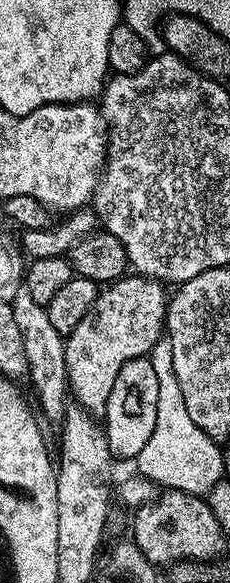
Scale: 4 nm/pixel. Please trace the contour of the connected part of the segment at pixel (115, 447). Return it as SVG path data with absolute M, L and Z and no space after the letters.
M148 357L132 359L119 369L119 377L115 377L115 389L107 401L107 409L103 416L103 426L107 445L114 457L129 455L136 457L151 441L155 434L155 416L159 405L159 381L153 376L153 366Z

